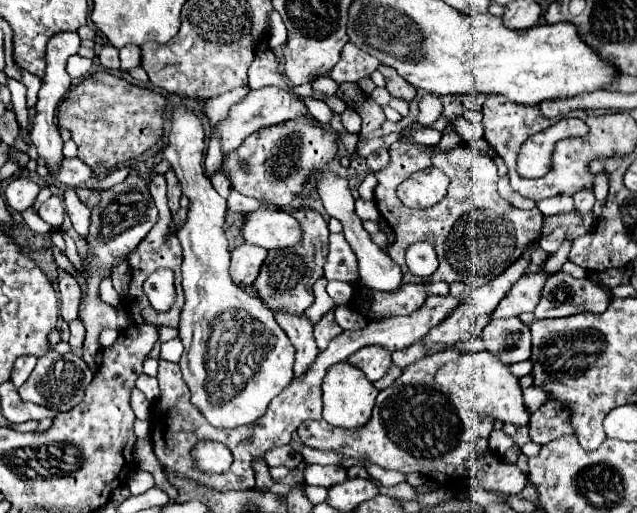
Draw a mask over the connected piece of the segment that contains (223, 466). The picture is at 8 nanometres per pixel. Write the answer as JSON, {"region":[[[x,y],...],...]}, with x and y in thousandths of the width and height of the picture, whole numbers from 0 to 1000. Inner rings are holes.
{"region":[[[312,858],[300,877],[303,904],[319,924],[350,924],[366,904],[363,877],[347,862]]]}

